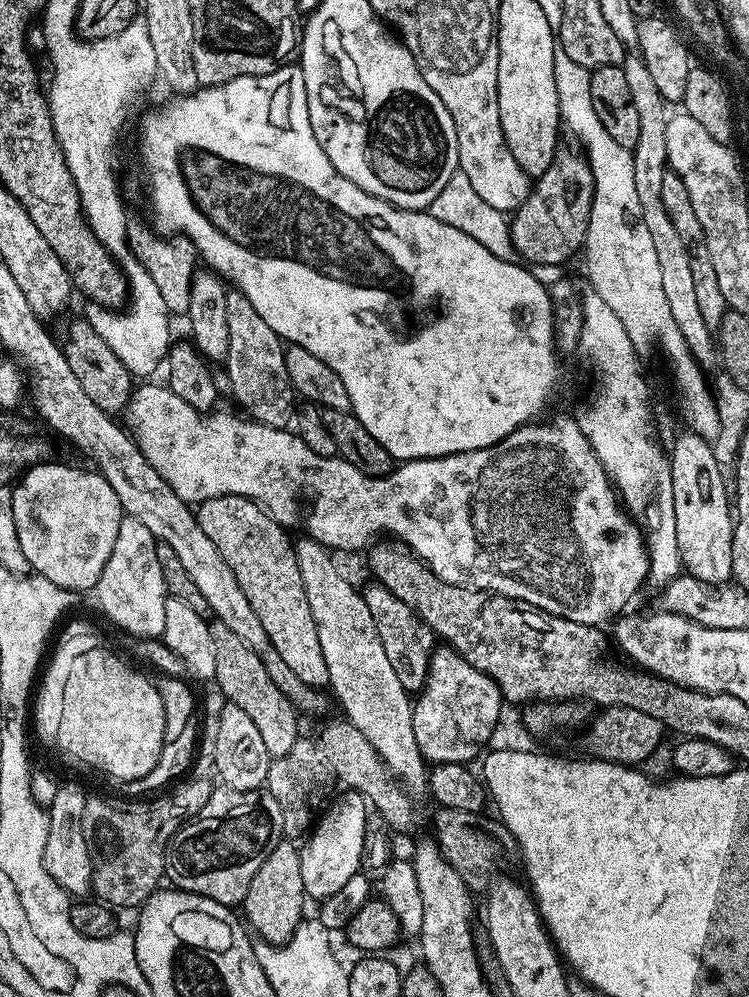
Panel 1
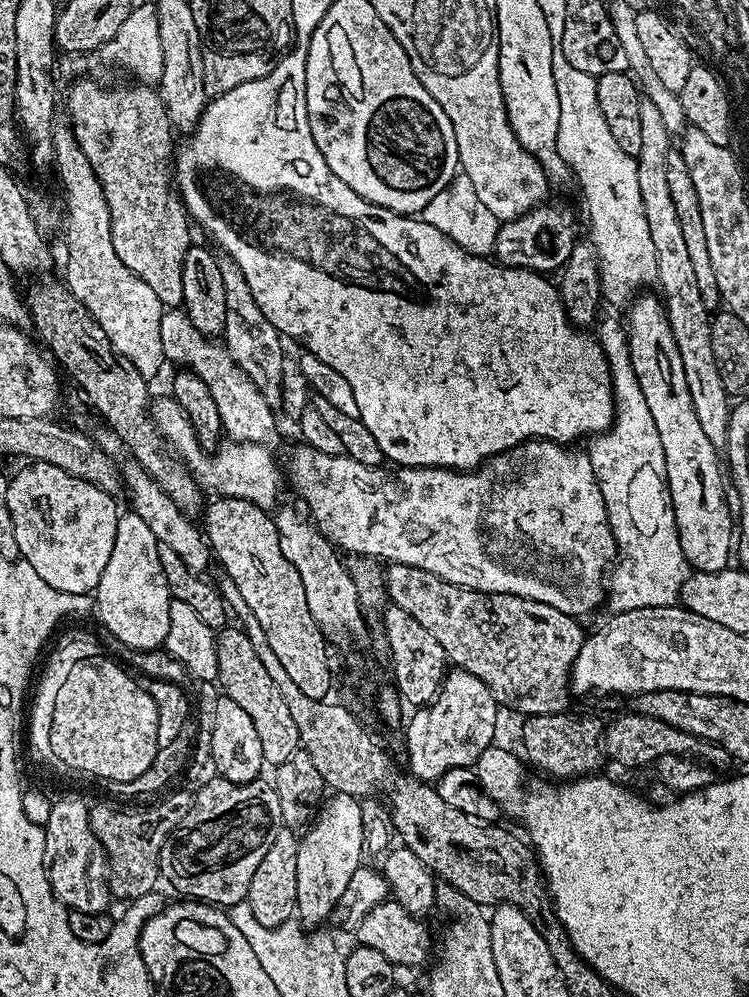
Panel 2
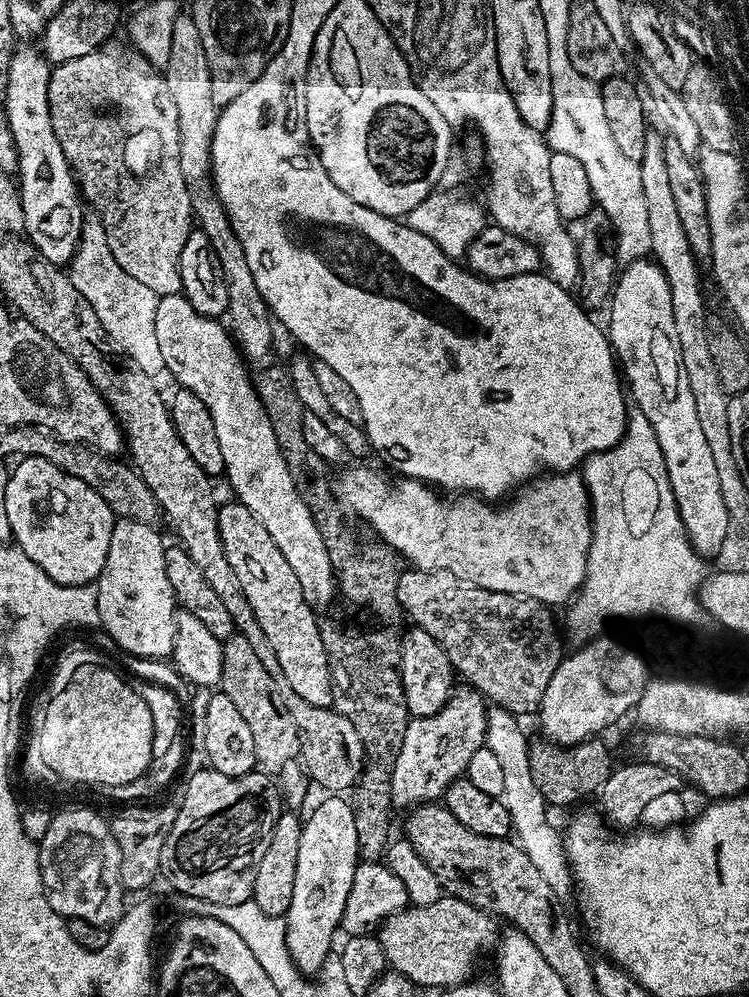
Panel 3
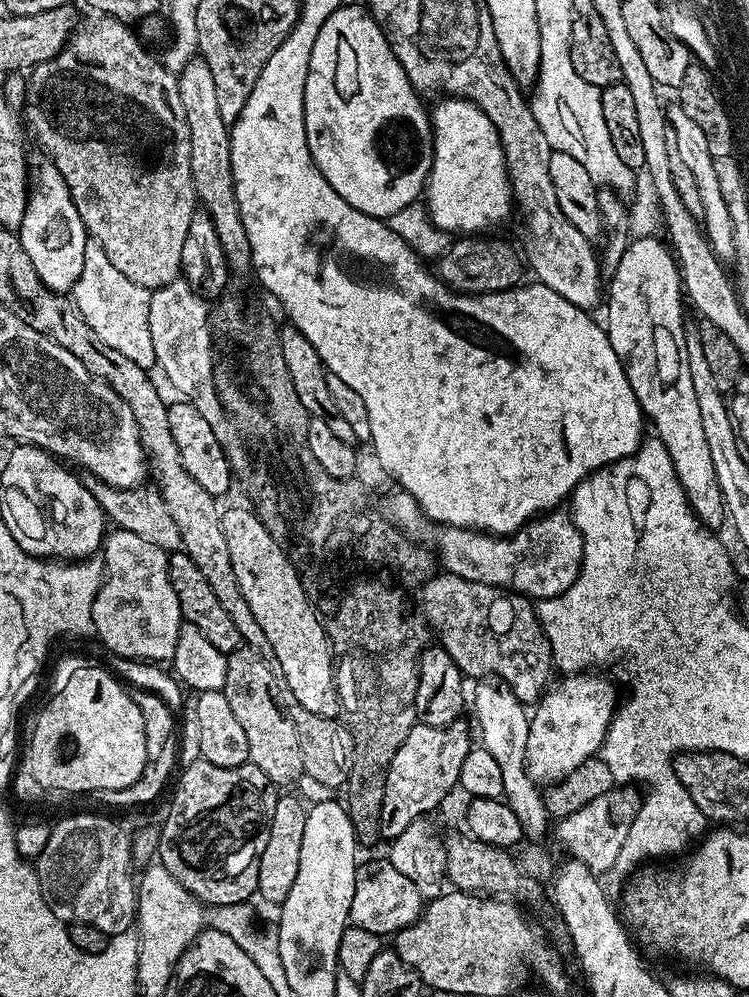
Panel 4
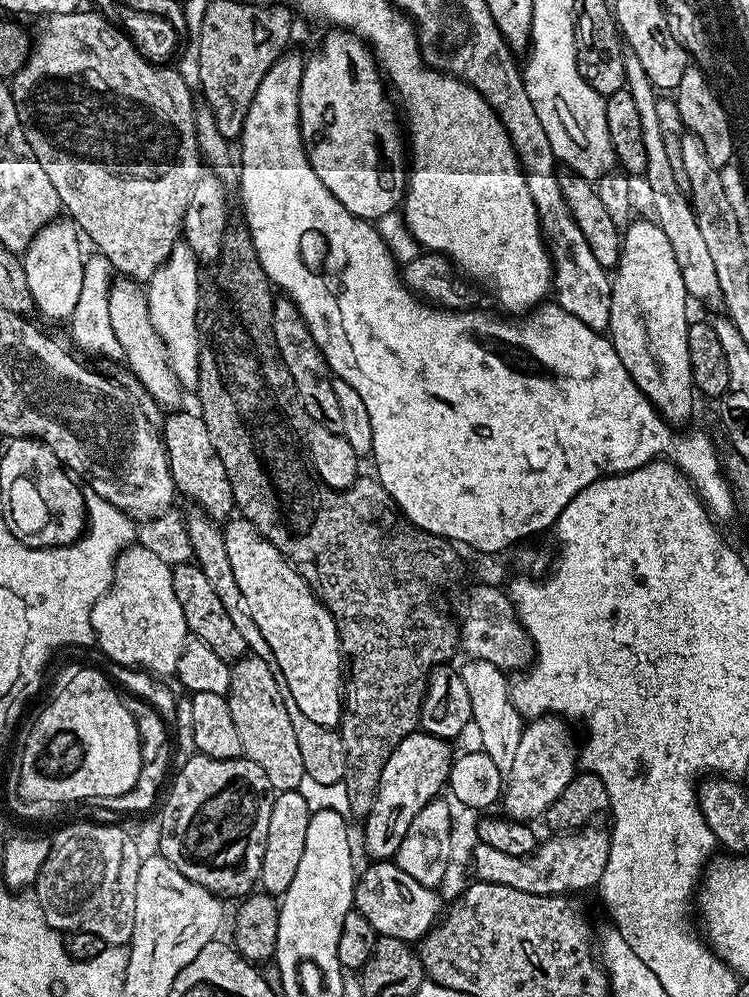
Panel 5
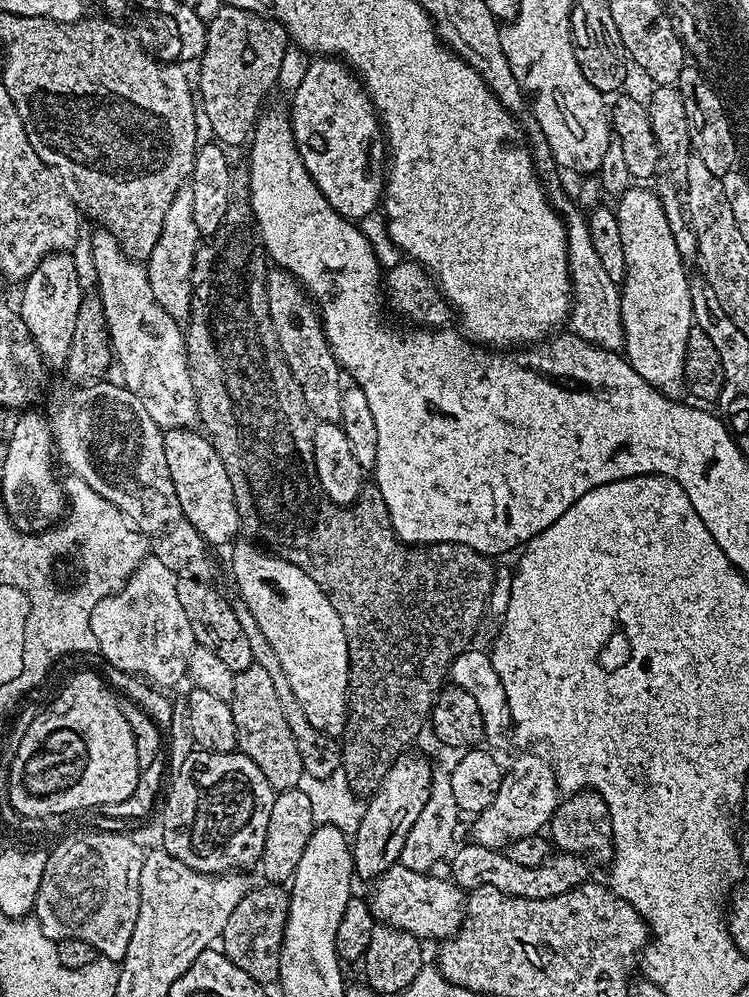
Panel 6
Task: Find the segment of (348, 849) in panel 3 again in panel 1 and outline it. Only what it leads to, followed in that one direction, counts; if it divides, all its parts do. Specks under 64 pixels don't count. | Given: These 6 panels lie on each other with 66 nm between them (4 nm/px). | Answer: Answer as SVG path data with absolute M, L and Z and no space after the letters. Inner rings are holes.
M348 790L343 794L345 796L336 805L333 803L319 817L318 823L311 829L310 835L300 848L304 894L311 899L313 896L313 901L316 902L342 890L342 886L346 886L346 882L350 882L350 878L354 878L354 874L360 871L362 842L366 834L370 808L361 792Z

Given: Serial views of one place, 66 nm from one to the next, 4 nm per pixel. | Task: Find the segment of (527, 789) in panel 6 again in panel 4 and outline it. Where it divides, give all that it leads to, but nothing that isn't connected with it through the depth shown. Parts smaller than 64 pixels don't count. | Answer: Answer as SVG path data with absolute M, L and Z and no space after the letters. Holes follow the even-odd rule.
M568 674L563 677L564 681L555 688L549 687L544 695L540 697L538 703L531 709L528 722L528 737L526 738L526 770L530 778L537 786L551 786L558 780L565 780L571 772L578 770L582 762L593 759L599 753L600 747L604 744L604 735L608 733L608 728L612 725L612 717L616 715L618 707L618 696L616 700L616 688L608 680L603 680L600 674Z

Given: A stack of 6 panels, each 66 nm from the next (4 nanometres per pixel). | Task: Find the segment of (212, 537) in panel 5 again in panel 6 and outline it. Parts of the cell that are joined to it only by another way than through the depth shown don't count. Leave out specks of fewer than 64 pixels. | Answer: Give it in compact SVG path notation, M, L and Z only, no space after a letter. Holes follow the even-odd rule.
M243 602L233 603L234 614L238 614L238 622L242 626L242 631L246 633L246 639L250 641L250 654L253 661L262 666L262 670L270 673L270 678L274 681L274 690L278 690L278 699L282 702L282 714L286 714L286 722L290 722L290 734L294 734L294 743L298 746L298 754L302 758L304 775L314 778L326 778L333 776L335 772L341 771L340 762L341 745L333 737L328 736L322 730L314 730L310 722L306 722L306 714L302 714L302 706L294 698L294 690L290 690L290 682L286 682L286 673L278 663L278 654L274 654L270 642L266 642L266 634L262 634L258 622L254 622L254 614Z

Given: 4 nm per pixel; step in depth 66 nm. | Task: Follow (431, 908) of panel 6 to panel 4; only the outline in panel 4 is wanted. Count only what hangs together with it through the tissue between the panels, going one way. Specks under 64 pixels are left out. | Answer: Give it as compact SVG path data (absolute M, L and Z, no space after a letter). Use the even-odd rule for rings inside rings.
M387 858L368 860L359 865L354 878L354 902L350 902L348 915L351 927L370 930L370 934L381 938L393 934L412 924L424 910L425 897L420 895L418 886L405 878Z

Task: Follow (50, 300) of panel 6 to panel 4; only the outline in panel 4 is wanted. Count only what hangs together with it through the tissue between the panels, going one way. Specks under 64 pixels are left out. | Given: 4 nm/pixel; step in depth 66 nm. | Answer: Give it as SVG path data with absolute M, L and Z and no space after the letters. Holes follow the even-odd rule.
M51 162L43 163L37 168L35 165L34 187L18 235L22 250L30 254L30 262L34 262L34 270L38 270L40 281L52 292L68 294L82 274L82 262L86 258L86 246L90 243L90 237L78 214L78 206L74 206L74 198L70 198L70 190L62 174L58 174Z

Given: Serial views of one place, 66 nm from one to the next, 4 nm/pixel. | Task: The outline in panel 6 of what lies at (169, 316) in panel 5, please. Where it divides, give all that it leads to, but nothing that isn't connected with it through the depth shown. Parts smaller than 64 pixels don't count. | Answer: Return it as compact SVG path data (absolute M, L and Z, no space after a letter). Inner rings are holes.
M185 184L170 202L162 222L162 234L145 261L150 290L155 301L178 321L187 319L192 309L193 260L200 245L201 234L194 221L194 196L191 185Z

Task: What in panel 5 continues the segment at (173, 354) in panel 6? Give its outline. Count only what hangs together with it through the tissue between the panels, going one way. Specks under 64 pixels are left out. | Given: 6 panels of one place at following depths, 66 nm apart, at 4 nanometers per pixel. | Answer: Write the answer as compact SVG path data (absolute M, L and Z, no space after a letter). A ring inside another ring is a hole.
M120 278L113 283L108 297L110 298L110 322L114 326L114 334L120 344L122 356L128 359L126 361L128 371L152 395L152 399L157 404L168 410L175 409L179 405L176 403L180 400L182 385L180 379L174 374L174 370L168 365L168 355L162 338L151 324L145 289L135 280Z

